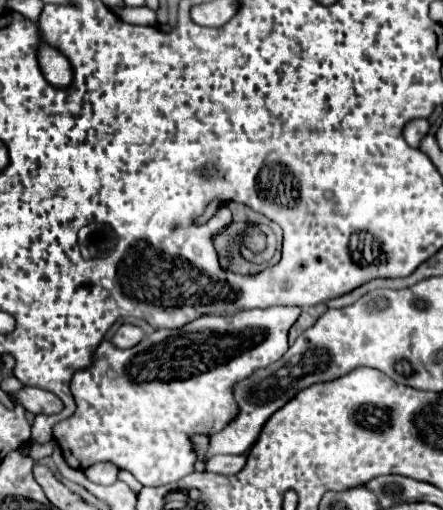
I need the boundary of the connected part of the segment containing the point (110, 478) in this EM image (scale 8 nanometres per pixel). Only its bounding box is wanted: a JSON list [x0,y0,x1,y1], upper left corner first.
[84,463,119,485]

